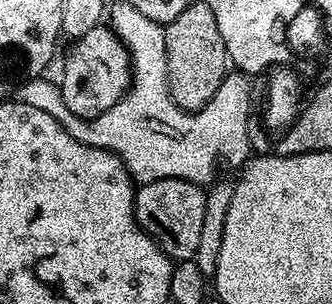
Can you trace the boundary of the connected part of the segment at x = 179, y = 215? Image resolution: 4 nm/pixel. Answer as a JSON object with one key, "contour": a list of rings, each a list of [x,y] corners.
{"contour":[[[157,179],[153,183],[139,185],[135,190],[135,218],[139,228],[146,231],[150,237],[163,248],[166,257],[172,262],[190,261],[197,251],[200,242],[200,232],[205,216],[206,192],[204,186],[194,185],[185,179]]]}

